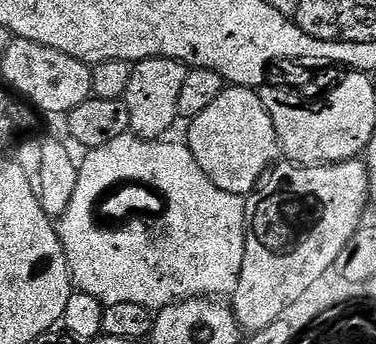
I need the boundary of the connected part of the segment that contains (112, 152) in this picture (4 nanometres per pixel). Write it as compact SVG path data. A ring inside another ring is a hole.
M130 133L116 137L109 141L109 145L90 148L83 161L78 164L79 180L73 192L73 199L62 216L57 219L59 240L63 242L63 252L67 254L67 264L71 266L71 278L74 286L80 291L89 293L89 297L97 297L106 306L120 305L129 302L134 305L145 306L150 309L162 309L180 299L198 299L200 297L230 297L237 289L237 281L241 277L241 265L245 261L247 252L247 200L244 196L225 193L225 189L217 189L209 177L205 177L205 169L197 165L197 157L187 148L186 142L167 143L154 139L140 139L138 135ZM99 179L119 179L121 181L121 195L109 199L113 203L95 199L97 193L105 193L99 187Z

